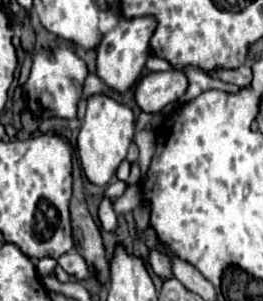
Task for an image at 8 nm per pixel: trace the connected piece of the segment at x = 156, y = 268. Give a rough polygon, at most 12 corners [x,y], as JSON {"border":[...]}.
{"border":[[161,252],[149,254],[153,272],[161,278],[171,276],[169,258]]}

